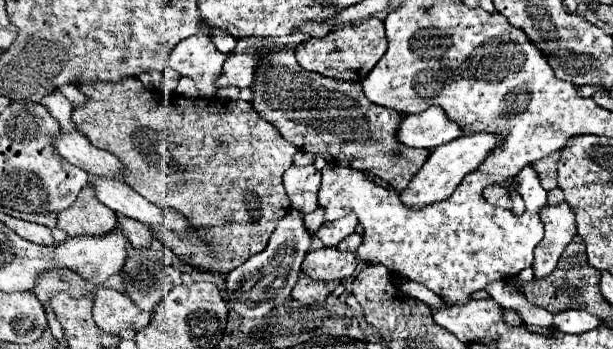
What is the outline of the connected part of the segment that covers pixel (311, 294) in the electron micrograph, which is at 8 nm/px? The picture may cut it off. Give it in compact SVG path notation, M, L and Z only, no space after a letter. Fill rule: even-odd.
M300 272L294 288L292 288L292 298L298 300L300 304L322 304L328 294L328 286L322 280L312 280L308 274Z

